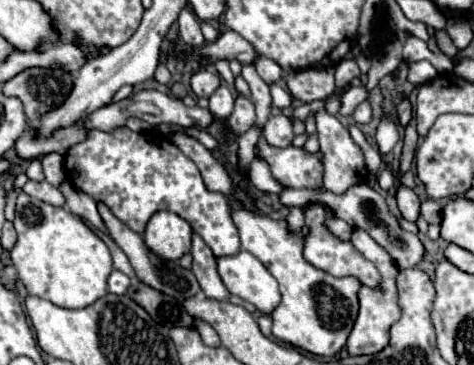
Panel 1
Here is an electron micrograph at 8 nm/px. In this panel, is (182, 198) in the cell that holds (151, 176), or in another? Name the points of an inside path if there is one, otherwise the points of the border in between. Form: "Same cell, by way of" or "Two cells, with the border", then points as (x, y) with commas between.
Same cell, by way of (170, 192)

